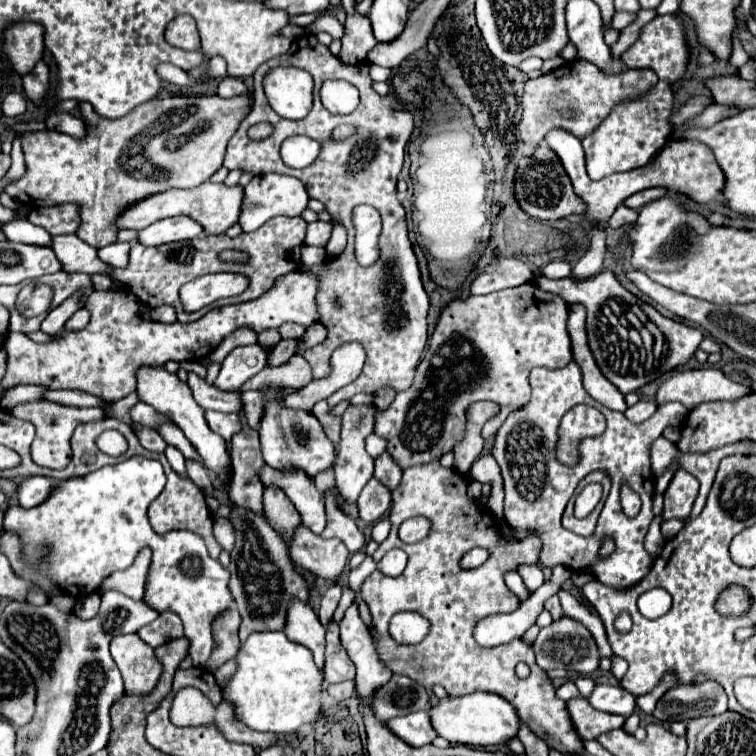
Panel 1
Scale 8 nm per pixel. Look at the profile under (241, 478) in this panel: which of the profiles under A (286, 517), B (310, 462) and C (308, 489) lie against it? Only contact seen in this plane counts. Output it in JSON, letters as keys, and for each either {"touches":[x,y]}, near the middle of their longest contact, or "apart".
{"A":{"touches":[261,498]},"B":{"touches":[261,448]},"C":{"touches":[260,477]}}

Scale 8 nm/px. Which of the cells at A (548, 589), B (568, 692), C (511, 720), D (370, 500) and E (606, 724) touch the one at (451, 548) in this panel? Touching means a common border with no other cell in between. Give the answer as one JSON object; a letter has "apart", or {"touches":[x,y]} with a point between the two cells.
{"A":{"touches":[487,616]},"B":{"touches":[558,697]},"C":{"touches":[494,694]},"D":{"touches":[391,501]},"E":{"touches":[571,722]}}

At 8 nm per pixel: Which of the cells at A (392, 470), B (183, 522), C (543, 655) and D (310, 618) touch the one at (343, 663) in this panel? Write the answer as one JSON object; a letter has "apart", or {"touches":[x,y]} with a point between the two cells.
{"A":"apart","B":"apart","C":"apart","D":{"touches":[325,650]}}

